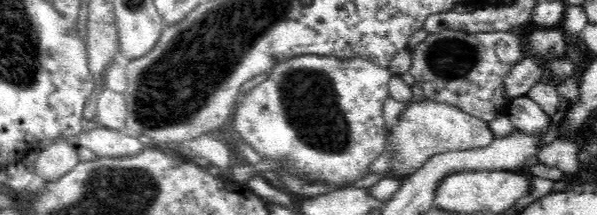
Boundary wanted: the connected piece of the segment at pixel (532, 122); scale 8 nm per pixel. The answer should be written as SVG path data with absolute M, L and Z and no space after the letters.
M526 95L512 98L506 113L515 129L525 135L540 135L548 131L550 115Z

